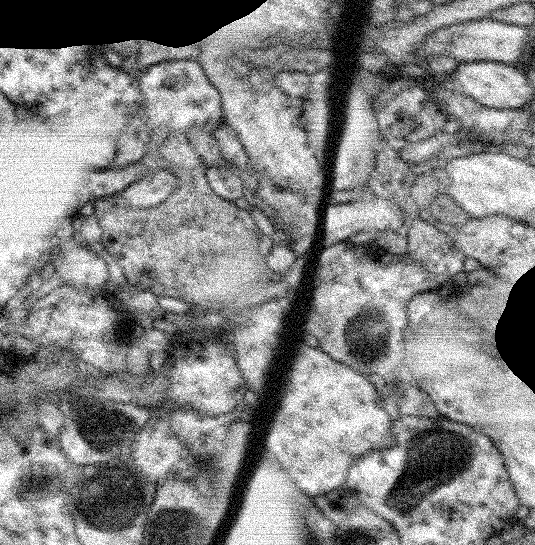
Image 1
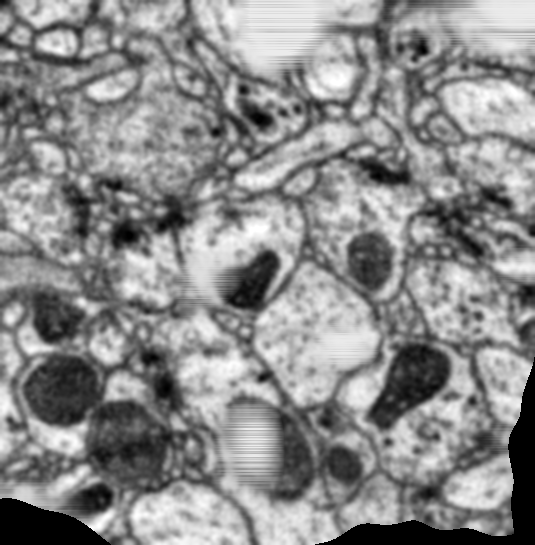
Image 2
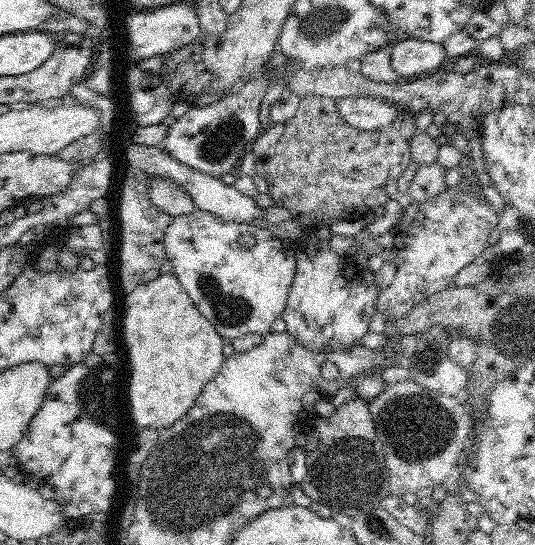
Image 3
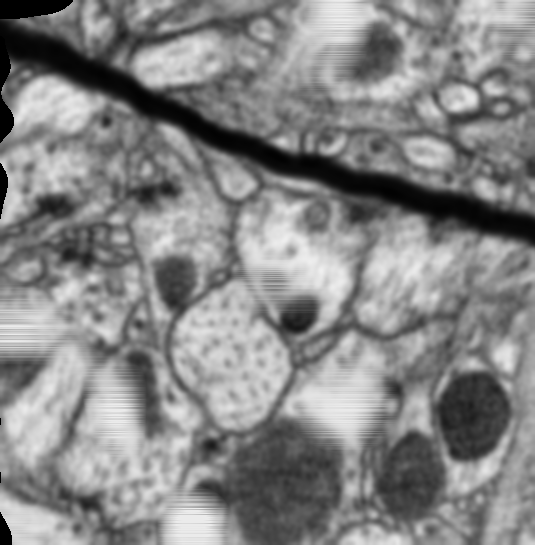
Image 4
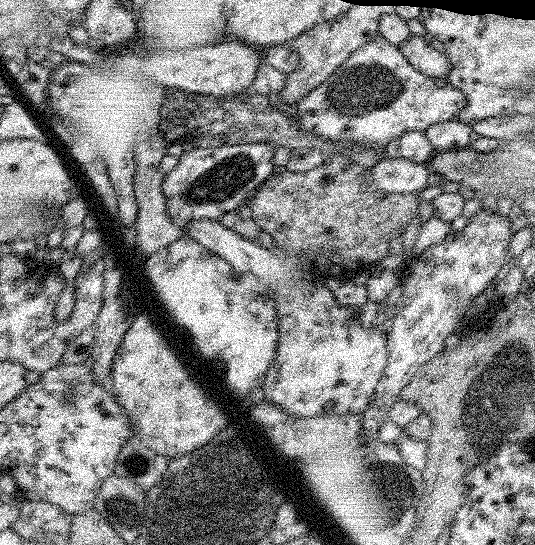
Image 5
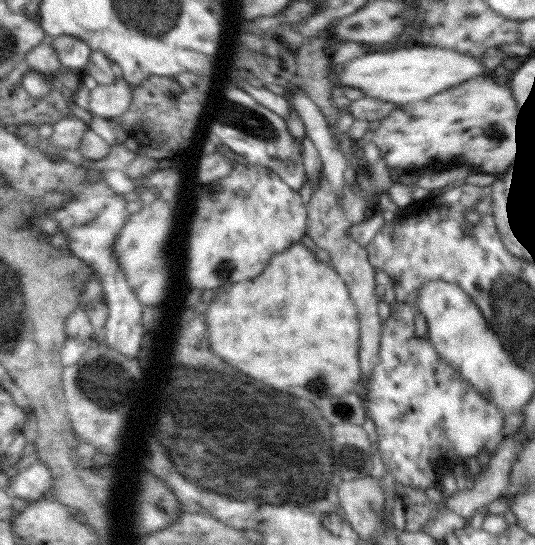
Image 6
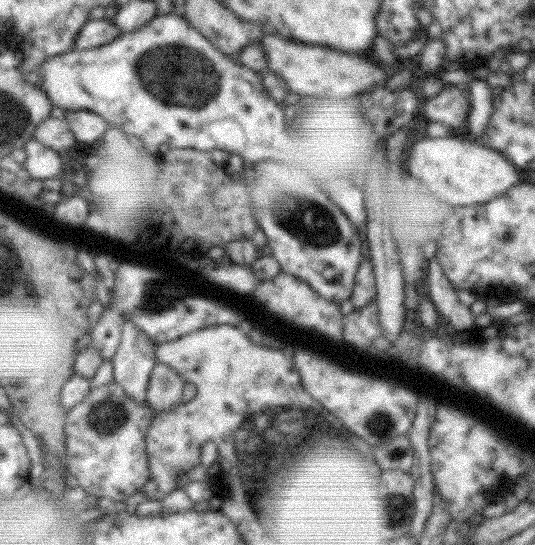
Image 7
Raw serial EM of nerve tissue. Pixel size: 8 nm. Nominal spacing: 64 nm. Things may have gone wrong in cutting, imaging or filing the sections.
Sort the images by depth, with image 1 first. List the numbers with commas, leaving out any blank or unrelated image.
1, 2, 3, 4, 5, 6, 7

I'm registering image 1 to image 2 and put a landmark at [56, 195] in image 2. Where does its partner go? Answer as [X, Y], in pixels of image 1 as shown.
[97, 304]

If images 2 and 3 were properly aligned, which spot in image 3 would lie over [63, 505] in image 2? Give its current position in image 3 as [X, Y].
[414, 541]

